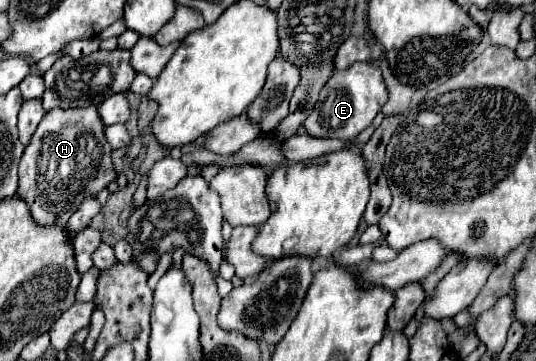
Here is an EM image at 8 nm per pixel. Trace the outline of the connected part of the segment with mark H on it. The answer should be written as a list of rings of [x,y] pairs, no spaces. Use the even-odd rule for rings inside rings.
[[[97,105],[79,107],[79,109],[57,109],[55,107],[49,113],[45,113],[45,117],[39,123],[37,131],[33,133],[29,145],[25,147],[25,153],[19,161],[17,193],[21,197],[25,197],[29,209],[31,209],[31,215],[37,223],[67,225],[71,213],[75,211],[75,205],[79,205],[79,197],[85,197],[83,193],[87,189],[89,189],[89,193],[99,193],[115,179],[117,179],[117,173],[115,173],[113,161],[111,161],[111,145],[105,139],[105,125],[97,113]]]

